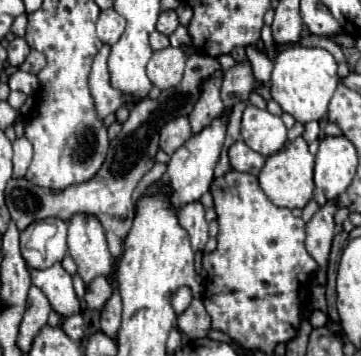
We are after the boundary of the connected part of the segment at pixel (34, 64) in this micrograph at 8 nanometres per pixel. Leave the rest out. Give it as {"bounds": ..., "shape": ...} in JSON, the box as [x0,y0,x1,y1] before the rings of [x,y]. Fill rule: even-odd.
{"bounds":[19,50,45,74],"shape":[[[31,50],[31,54],[27,56],[27,60],[19,66],[23,72],[31,72],[31,74],[39,74],[39,70],[45,66],[45,56],[37,50]]]}

